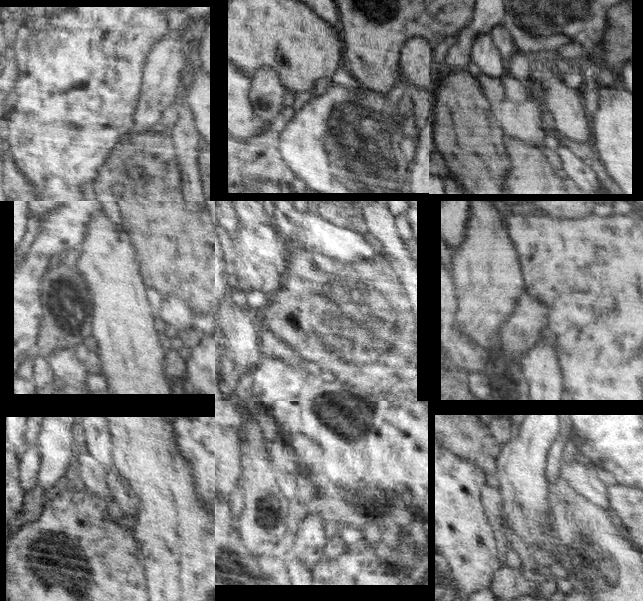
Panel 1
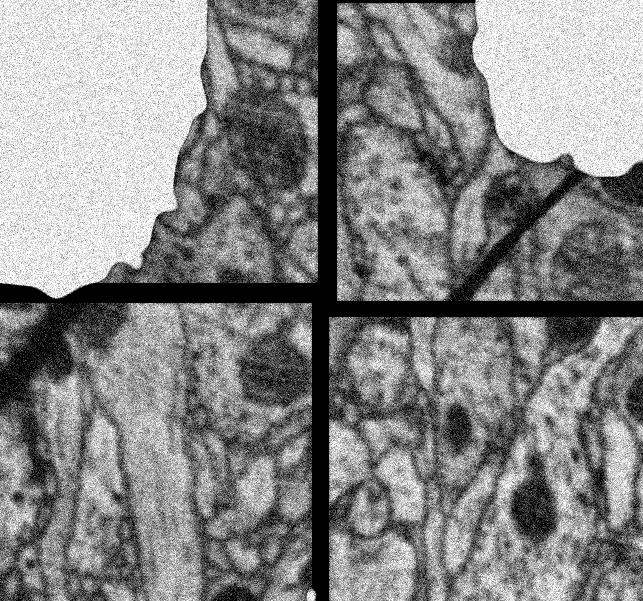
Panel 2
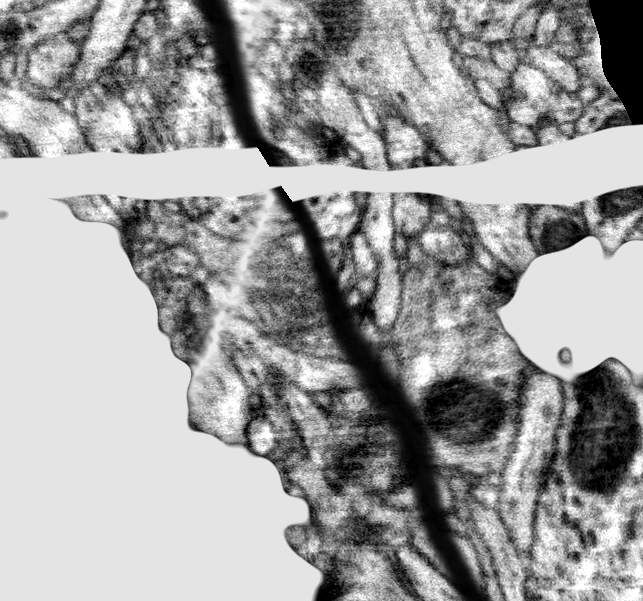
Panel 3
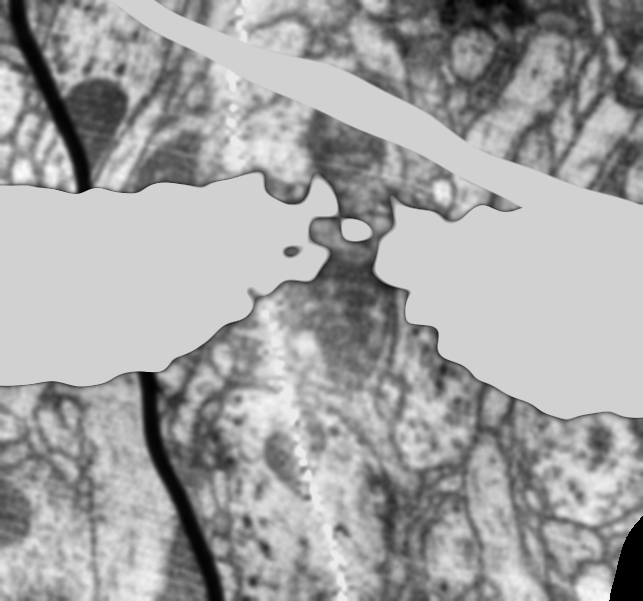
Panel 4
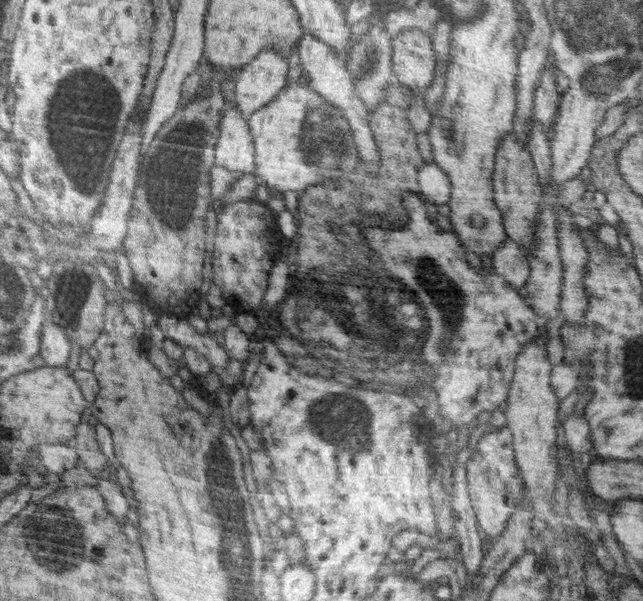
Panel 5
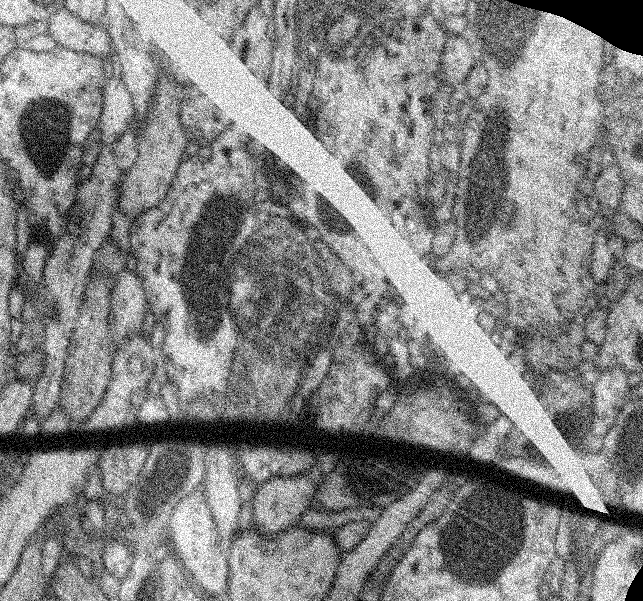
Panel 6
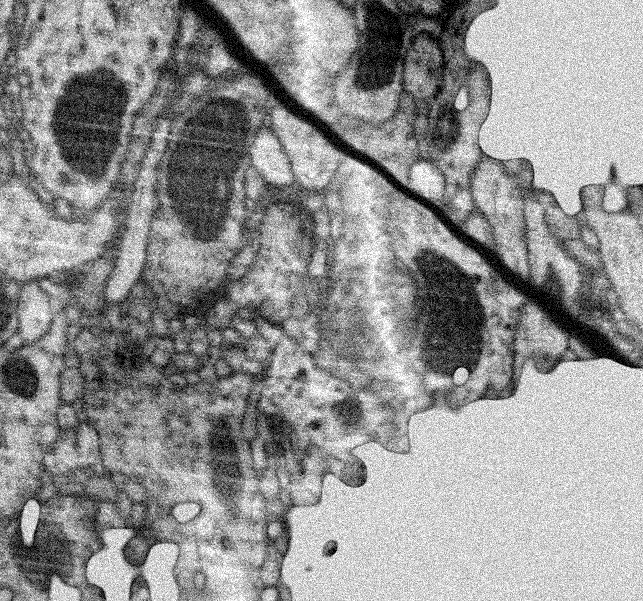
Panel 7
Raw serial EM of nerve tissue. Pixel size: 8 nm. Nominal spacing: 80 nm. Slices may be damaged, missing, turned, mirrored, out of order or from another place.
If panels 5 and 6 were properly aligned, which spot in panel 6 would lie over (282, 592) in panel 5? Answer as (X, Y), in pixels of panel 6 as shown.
(467, 68)

